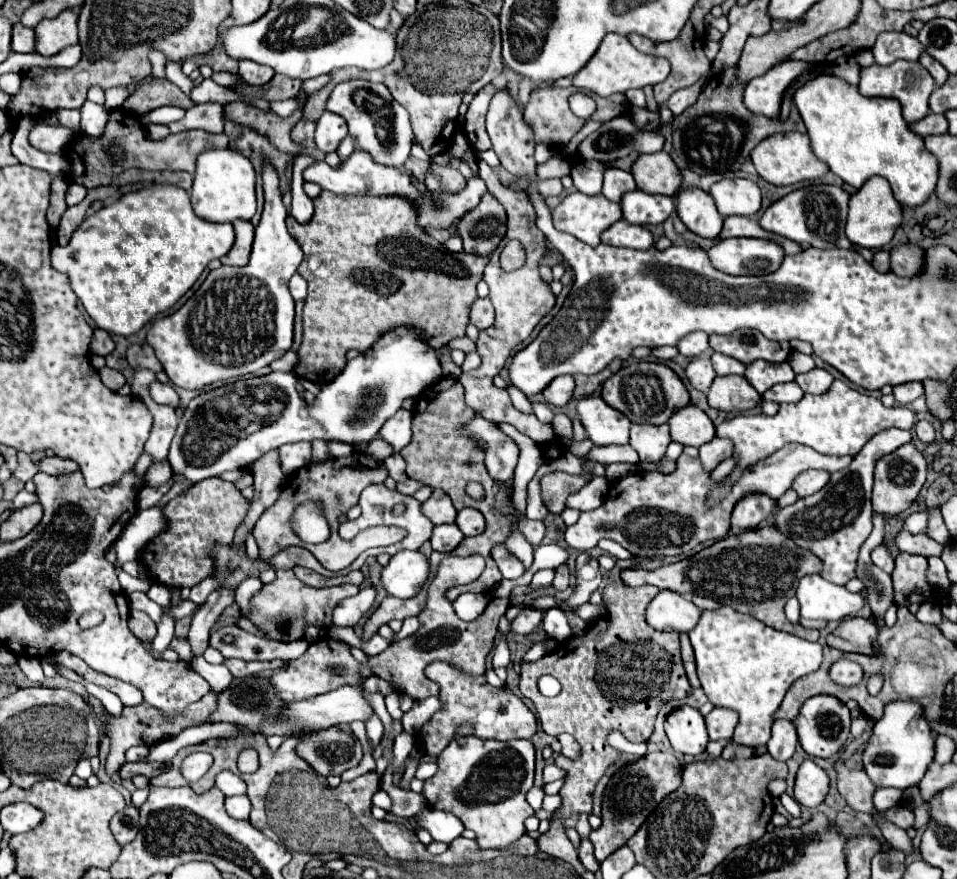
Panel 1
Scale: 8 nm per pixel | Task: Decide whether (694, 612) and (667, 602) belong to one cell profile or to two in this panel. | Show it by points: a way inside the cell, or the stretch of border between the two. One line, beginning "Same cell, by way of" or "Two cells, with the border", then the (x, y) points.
Same cell, by way of (680, 610)

